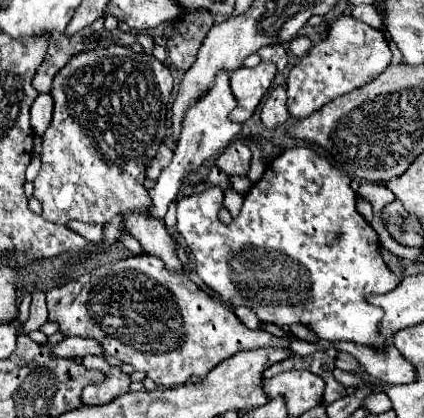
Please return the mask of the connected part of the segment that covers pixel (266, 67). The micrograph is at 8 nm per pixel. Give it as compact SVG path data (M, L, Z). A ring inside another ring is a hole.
M264 61L252 69L240 67L230 75L232 93L238 101L236 109L230 113L230 119L234 123L244 123L246 119L252 117L262 95L272 85L274 75L276 75L276 67L272 63L264 63Z

